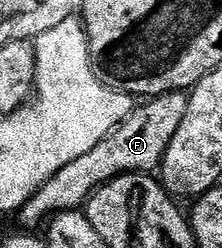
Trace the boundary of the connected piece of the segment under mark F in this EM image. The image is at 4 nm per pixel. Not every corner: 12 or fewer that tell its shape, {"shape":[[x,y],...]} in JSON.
{"shape":[[188,93],[133,108],[18,210],[25,230],[87,206],[124,173],[159,170]]}

